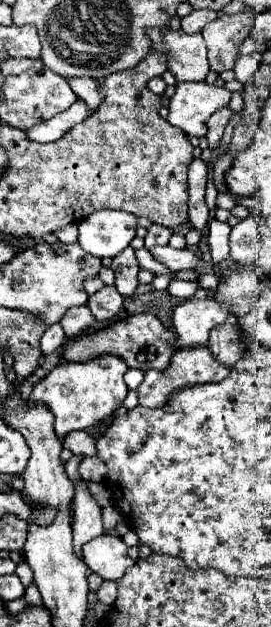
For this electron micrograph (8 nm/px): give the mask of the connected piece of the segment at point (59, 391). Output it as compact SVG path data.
M99 355L89 361L65 361L53 367L51 373L33 387L29 403L45 403L53 415L57 415L55 433L63 439L75 429L93 427L121 407L127 397L127 385L123 381L125 371L127 363L115 355Z

